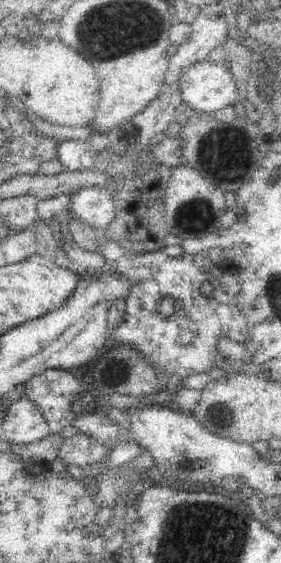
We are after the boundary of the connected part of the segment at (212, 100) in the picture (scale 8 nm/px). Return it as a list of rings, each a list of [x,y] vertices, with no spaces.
[[[209,59],[194,62],[180,75],[182,104],[190,111],[214,115],[224,105],[240,109],[238,93],[228,64],[215,64]]]

